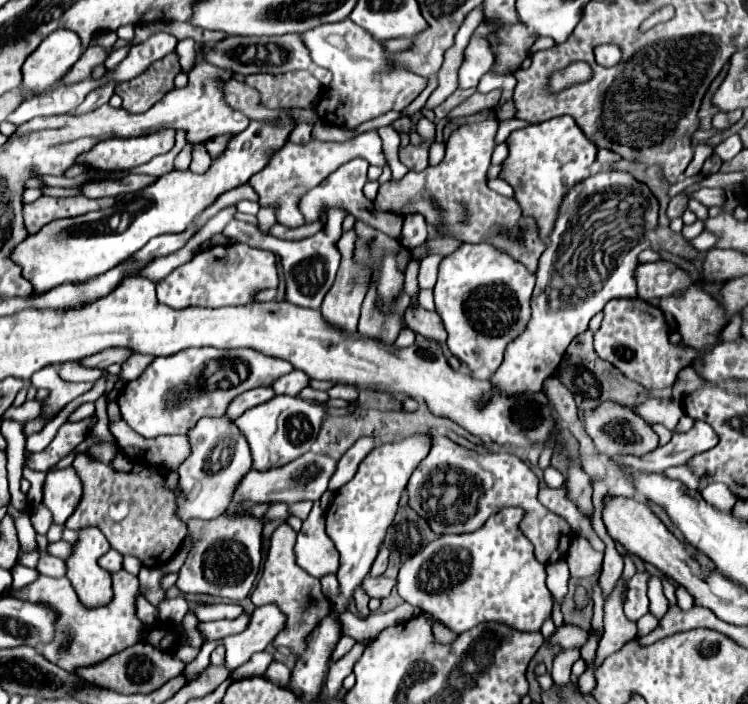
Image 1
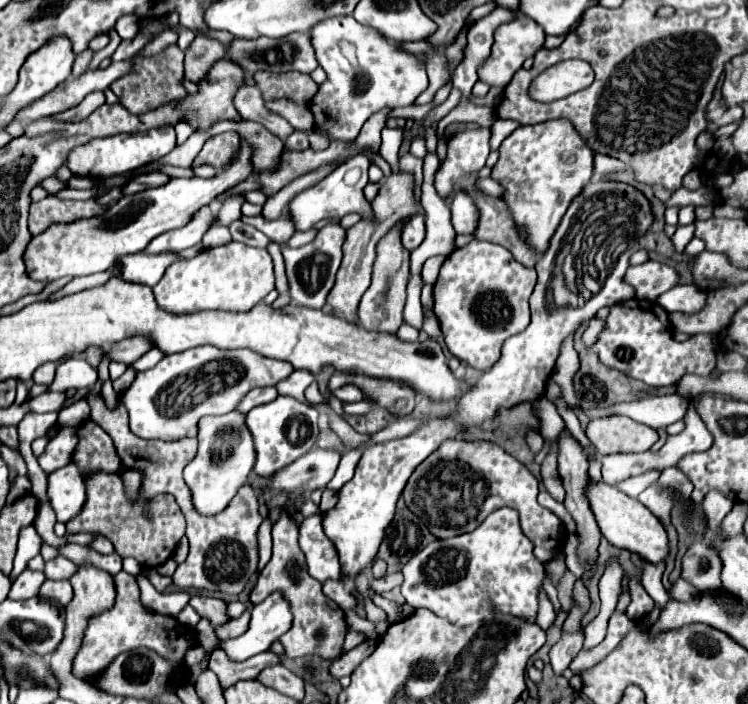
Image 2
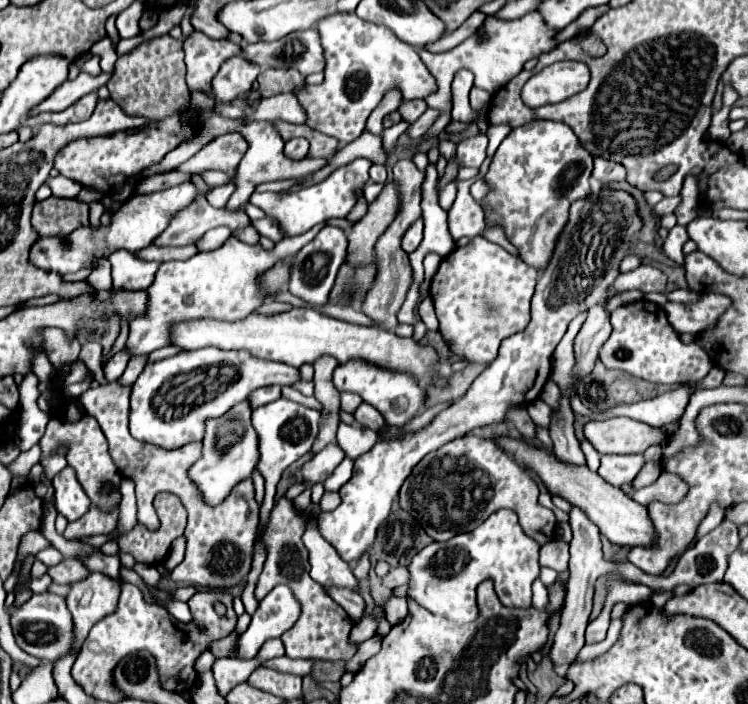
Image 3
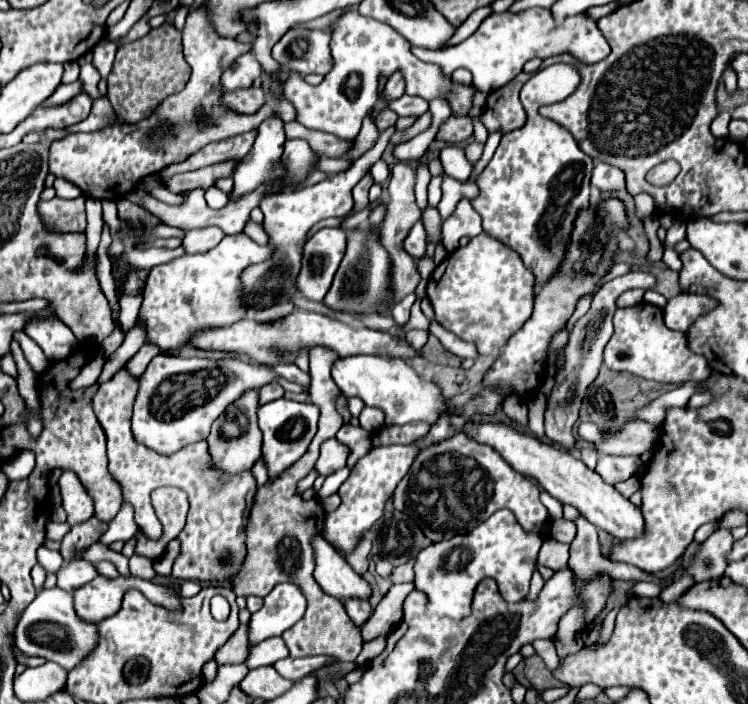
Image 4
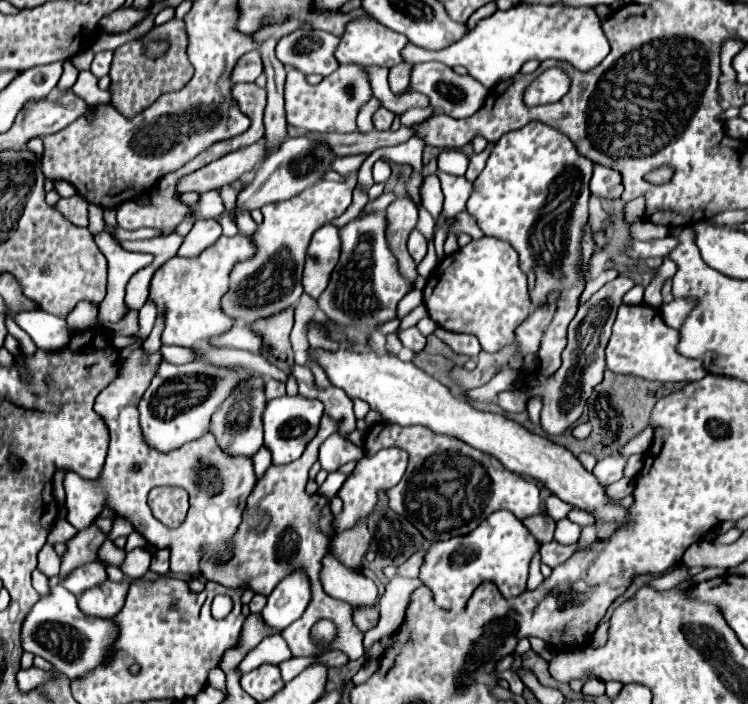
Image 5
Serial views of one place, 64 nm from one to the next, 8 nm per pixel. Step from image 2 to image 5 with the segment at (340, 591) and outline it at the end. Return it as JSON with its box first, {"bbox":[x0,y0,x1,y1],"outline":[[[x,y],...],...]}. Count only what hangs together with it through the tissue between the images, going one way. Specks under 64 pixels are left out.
{"bbox":[354,608,378,632],"outline":[[[356,608],[354,610],[354,624],[362,630],[368,632],[370,628],[374,628],[378,624],[378,610],[376,608]]]}

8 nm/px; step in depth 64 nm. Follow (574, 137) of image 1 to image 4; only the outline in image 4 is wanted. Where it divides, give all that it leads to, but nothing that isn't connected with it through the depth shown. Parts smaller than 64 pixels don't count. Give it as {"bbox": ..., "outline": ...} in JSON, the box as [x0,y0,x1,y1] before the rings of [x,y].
{"bbox":[470,114,592,288],"outline":[[[540,114],[528,116],[528,122],[520,130],[512,130],[502,136],[500,146],[496,148],[492,160],[484,168],[484,172],[476,178],[480,194],[470,200],[472,208],[482,218],[482,228],[492,238],[514,248],[524,266],[534,272],[534,286],[540,288],[560,270],[560,264],[566,256],[566,244],[570,242],[570,234],[574,230],[574,220],[580,210],[588,208],[590,196],[590,176],[592,176],[592,158],[588,158],[578,144],[572,140],[570,132],[552,120],[542,118]]]}

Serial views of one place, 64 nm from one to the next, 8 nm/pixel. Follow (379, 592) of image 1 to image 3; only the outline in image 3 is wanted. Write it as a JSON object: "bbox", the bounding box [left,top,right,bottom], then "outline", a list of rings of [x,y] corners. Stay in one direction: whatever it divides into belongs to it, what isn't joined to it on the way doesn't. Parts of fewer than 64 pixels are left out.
{"bbox":[382,566,410,588],"outline":[[[398,566],[398,568],[392,568],[386,578],[382,578],[382,584],[388,586],[388,588],[396,588],[396,586],[406,584],[408,578],[410,578],[408,568],[406,568],[406,566]]]}

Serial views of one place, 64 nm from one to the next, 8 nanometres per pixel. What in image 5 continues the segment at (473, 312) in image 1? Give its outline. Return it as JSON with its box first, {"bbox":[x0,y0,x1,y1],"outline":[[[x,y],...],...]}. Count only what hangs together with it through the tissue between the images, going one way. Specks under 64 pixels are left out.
{"bbox":[424,238,530,352],"outline":[[[480,238],[472,240],[468,246],[460,248],[456,254],[446,256],[436,270],[430,274],[426,288],[424,288],[424,304],[432,320],[440,322],[442,328],[450,332],[468,332],[476,334],[482,350],[498,352],[506,344],[514,342],[514,330],[528,318],[530,314],[530,296],[528,296],[528,282],[526,276],[520,272],[518,254],[516,250],[498,238]]]}

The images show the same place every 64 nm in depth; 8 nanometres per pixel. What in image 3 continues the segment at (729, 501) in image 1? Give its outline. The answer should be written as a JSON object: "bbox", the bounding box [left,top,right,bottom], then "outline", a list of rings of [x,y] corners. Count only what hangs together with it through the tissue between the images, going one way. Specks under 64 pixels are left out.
{"bbox":[696,506,724,540],"outline":[[[714,506],[710,512],[708,512],[708,516],[704,518],[704,522],[698,526],[698,532],[696,532],[696,540],[700,540],[702,536],[706,536],[708,532],[712,532],[722,520],[724,520],[724,508],[720,508],[720,506]]]}

